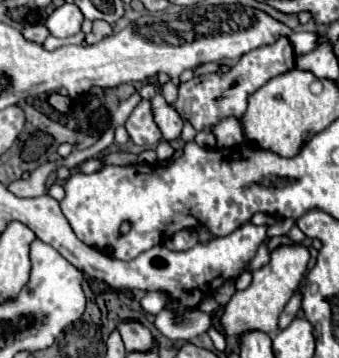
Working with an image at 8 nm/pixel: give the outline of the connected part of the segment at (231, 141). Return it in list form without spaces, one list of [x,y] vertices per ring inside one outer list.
[[[229,117],[227,121],[219,121],[211,127],[211,133],[215,135],[217,139],[217,147],[219,149],[231,149],[231,147],[237,147],[241,141],[243,141],[243,135],[241,135],[241,125],[235,117]]]

